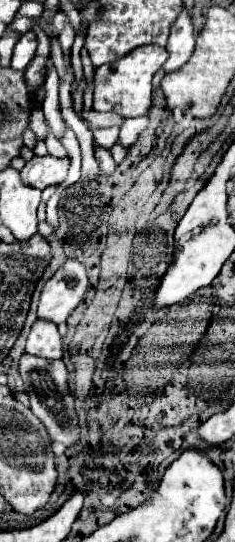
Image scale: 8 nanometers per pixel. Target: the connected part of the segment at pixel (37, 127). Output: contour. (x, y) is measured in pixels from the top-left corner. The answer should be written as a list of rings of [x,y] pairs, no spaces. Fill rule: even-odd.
[[[37,107],[37,109],[31,113],[29,127],[31,127],[31,131],[37,135],[37,139],[41,139],[41,141],[47,139],[47,125],[45,125],[45,119],[43,119],[43,111],[41,111],[41,107]]]

